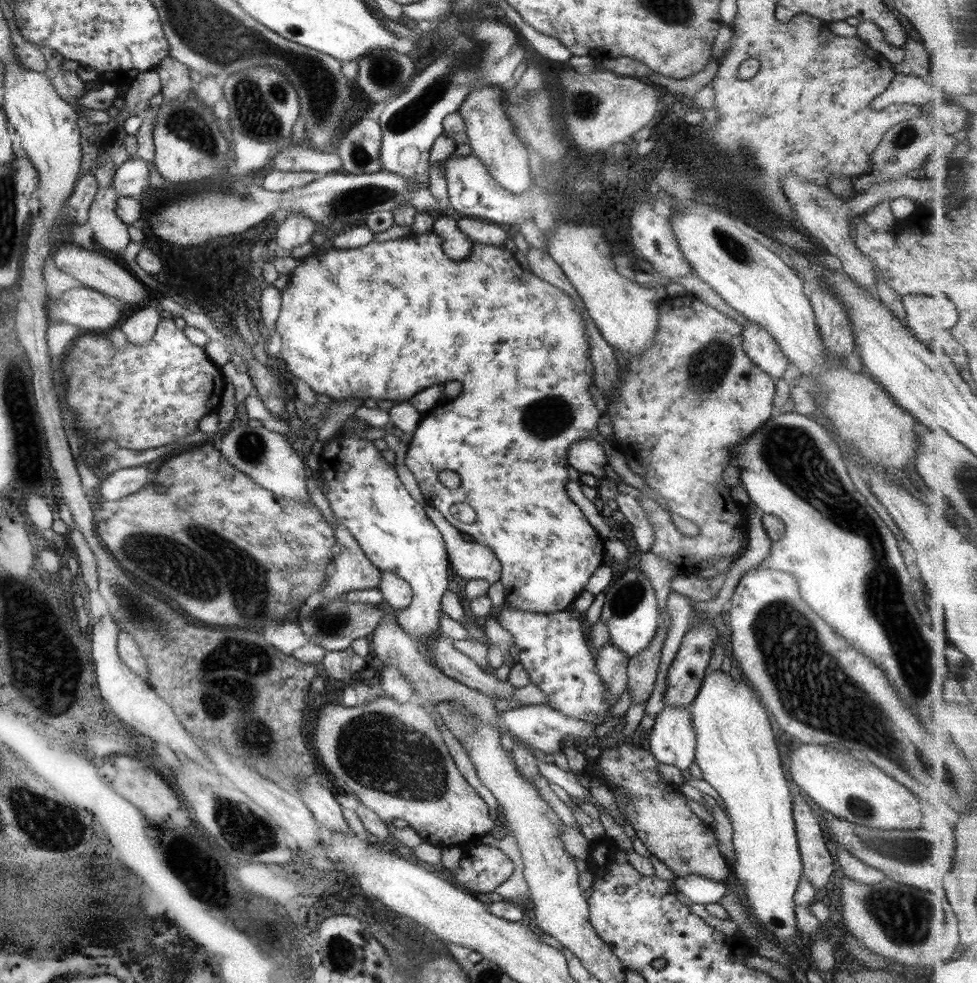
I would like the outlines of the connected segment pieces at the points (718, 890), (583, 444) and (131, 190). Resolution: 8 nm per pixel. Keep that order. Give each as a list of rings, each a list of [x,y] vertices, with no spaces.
[[[695,874],[676,877],[673,880],[674,890],[681,892],[693,904],[718,903],[725,894],[726,885]]]
[[[592,438],[579,439],[569,445],[567,462],[578,473],[591,474],[598,481],[607,478],[603,465],[607,464],[601,445]]]
[[[128,158],[115,169],[115,174],[111,176],[111,187],[115,190],[117,197],[136,198],[149,189],[147,164],[147,161],[140,158]]]

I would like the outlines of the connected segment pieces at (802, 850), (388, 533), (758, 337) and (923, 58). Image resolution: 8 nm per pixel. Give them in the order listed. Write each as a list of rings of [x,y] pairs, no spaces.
[[[789,782],[787,788],[792,798],[792,817],[802,876],[809,880],[815,890],[823,890],[833,874],[831,854],[825,848],[817,818],[811,814],[811,808],[799,794],[800,788],[793,782]]]
[[[353,416],[345,421],[346,431],[339,429],[331,441],[323,444],[323,449],[317,455],[319,458],[319,470],[323,485],[327,489],[326,499],[336,524],[343,526],[353,540],[359,544],[359,549],[369,560],[369,563],[380,571],[393,572],[407,582],[412,590],[412,598],[409,606],[397,611],[394,619],[398,627],[403,630],[416,642],[417,651],[423,655],[427,663],[435,666],[429,650],[429,641],[434,634],[439,634],[438,621],[441,613],[441,597],[447,590],[447,570],[449,570],[448,559],[446,556],[445,544],[435,526],[424,514],[424,508],[409,496],[402,486],[393,465],[385,462],[381,451],[373,445],[372,441],[359,439],[369,425],[365,421]]]
[[[747,321],[741,329],[743,352],[773,380],[782,378],[789,362],[773,337],[761,326]]]
[[[909,35],[901,50],[903,52],[903,60],[899,63],[891,63],[894,75],[903,74],[927,80],[927,52],[919,41],[913,35]]]

